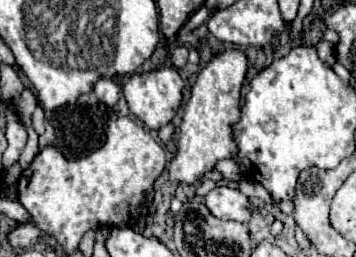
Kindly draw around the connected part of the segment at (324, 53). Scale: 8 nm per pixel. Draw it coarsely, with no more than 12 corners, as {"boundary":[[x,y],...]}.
{"boundary":[[318,42],[316,50],[326,66],[334,66],[334,44]]}

